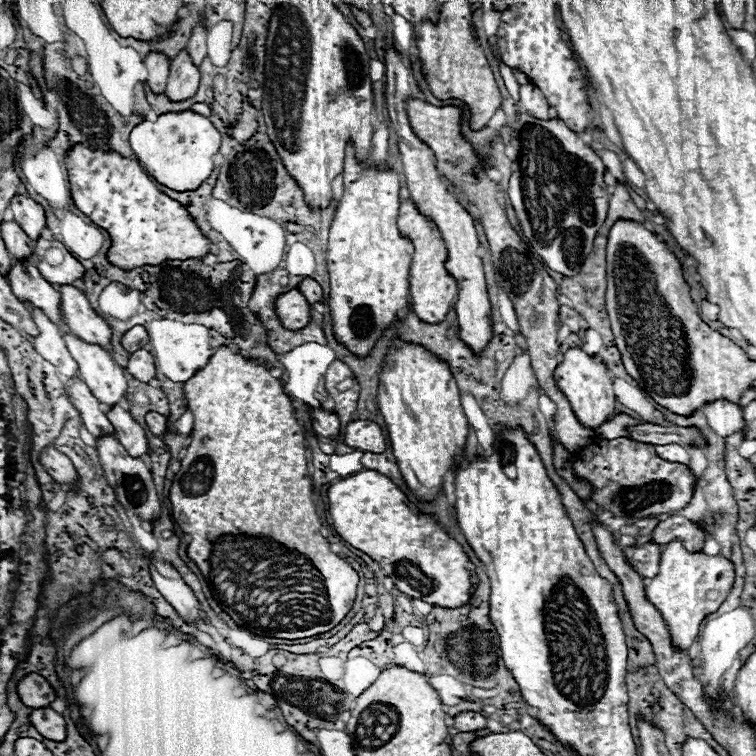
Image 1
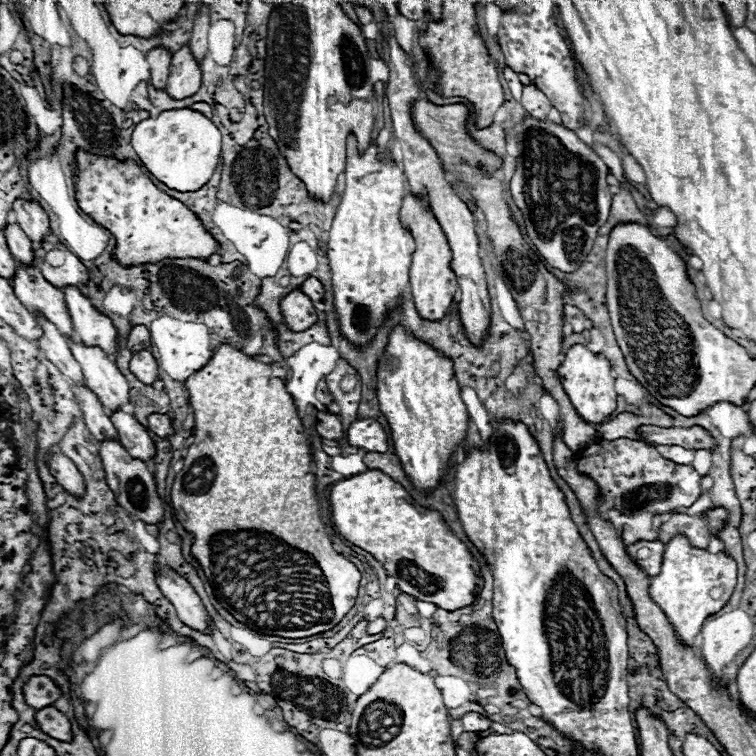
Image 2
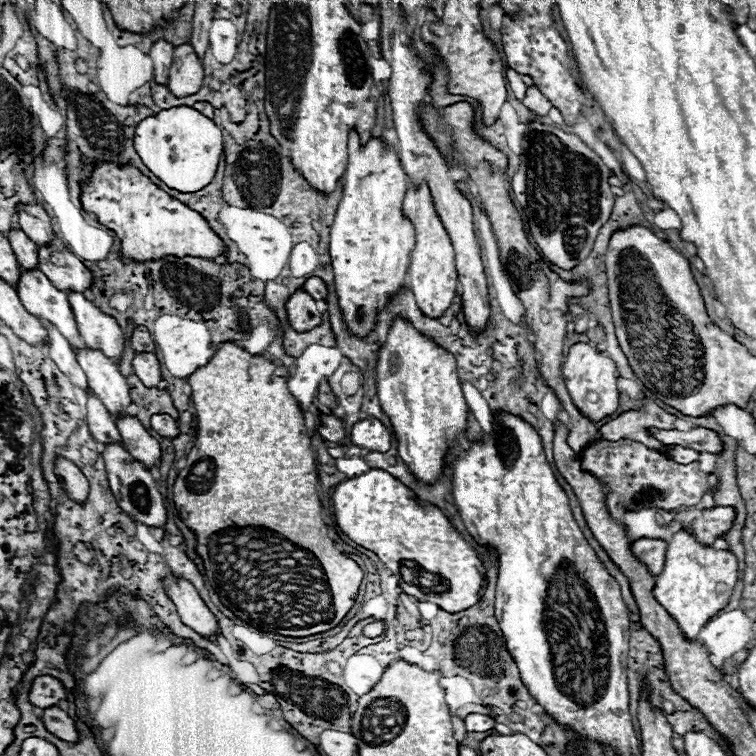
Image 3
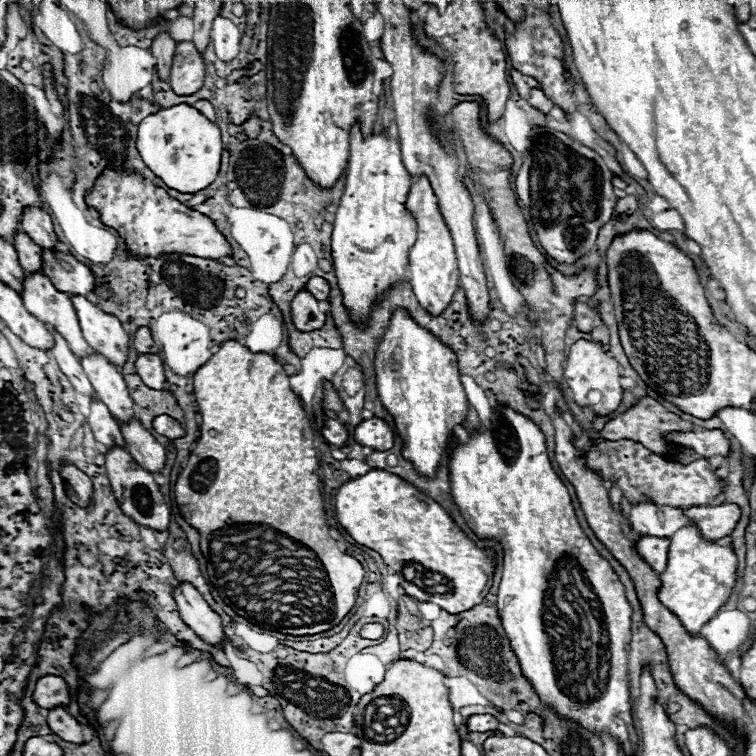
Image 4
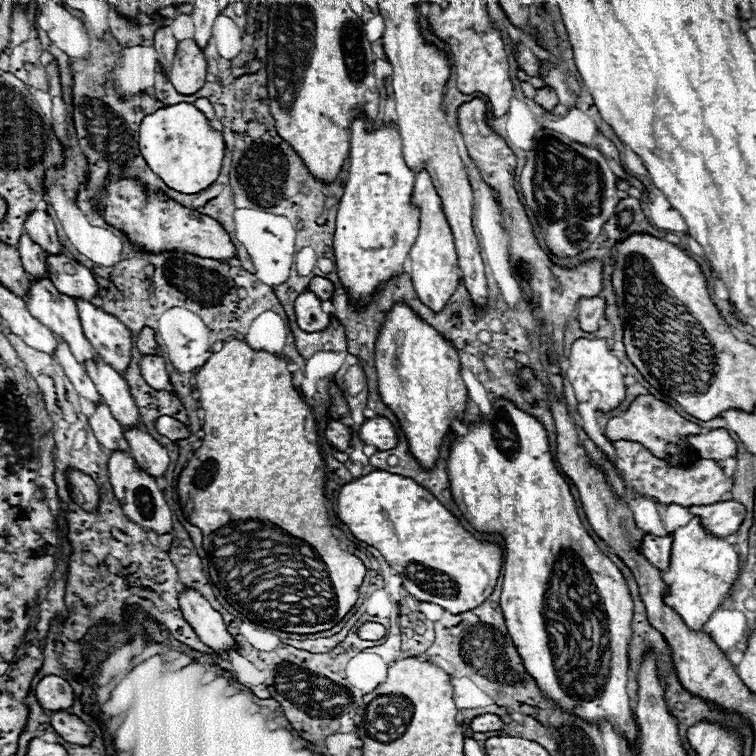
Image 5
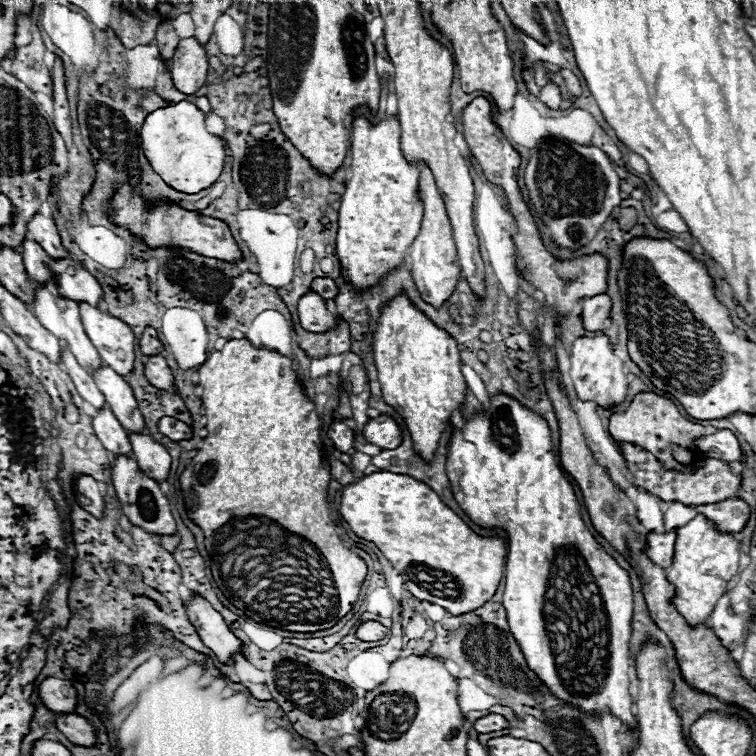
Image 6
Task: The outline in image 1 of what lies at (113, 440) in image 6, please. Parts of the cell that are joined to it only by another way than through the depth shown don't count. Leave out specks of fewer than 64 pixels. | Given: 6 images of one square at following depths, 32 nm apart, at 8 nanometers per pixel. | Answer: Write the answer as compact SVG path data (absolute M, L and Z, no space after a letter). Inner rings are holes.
M70 380L68 394L82 416L82 424L90 434L94 434L96 438L106 434L114 436L114 426L110 424L102 402L88 390L88 386L82 380Z

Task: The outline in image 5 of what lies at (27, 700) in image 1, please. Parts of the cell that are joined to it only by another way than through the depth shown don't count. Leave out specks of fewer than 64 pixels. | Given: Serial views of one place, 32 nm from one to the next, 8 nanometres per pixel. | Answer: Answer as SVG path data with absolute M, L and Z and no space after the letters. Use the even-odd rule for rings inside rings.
M46 676L36 686L36 698L46 710L70 710L74 704L74 690L64 678Z

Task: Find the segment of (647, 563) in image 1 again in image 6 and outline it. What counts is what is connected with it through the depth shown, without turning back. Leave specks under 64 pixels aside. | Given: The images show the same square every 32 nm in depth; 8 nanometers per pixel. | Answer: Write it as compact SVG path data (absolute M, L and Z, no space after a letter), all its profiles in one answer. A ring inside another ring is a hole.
M670 530L664 534L648 532L648 556L658 566L664 566L664 568L672 566L674 544L676 544L676 530Z

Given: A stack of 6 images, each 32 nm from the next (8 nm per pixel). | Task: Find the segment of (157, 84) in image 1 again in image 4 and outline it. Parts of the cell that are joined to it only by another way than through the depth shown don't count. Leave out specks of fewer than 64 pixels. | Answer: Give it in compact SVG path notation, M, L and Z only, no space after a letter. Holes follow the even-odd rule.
M166 30L166 32L160 32L160 34L154 38L152 52L156 54L156 66L158 66L158 74L160 74L162 80L168 80L168 76L170 76L174 50L176 50L176 40L170 36L168 30Z

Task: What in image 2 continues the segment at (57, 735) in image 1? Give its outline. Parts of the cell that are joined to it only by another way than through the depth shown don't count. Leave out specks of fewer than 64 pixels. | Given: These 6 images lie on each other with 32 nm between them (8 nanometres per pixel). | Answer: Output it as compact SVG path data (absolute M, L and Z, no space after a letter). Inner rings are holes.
M48 706L48 708L42 708L38 714L36 714L36 722L40 724L40 728L50 734L52 738L56 740L72 740L72 724L68 720L68 716L60 710L56 710L54 706Z

